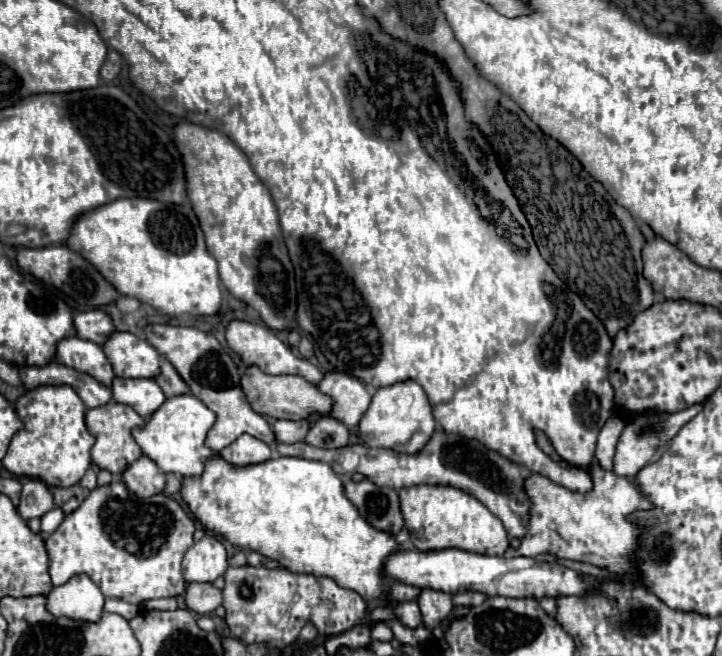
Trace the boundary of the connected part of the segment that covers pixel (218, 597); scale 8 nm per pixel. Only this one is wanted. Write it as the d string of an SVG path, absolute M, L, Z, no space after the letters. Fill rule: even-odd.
M188 584L186 606L196 614L212 614L222 604L222 592L212 584Z

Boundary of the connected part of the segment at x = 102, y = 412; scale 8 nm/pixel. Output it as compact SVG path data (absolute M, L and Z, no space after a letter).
M108 402L106 406L100 408L92 408L86 412L86 426L88 430L96 436L96 444L92 446L92 462L108 472L112 472L114 476L120 476L134 460L138 460L142 456L142 450L138 448L132 430L134 428L142 428L146 424L146 420L142 416L138 416L130 406L118 404L118 402Z

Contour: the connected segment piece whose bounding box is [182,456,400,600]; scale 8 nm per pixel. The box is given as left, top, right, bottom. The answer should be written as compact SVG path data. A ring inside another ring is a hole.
M220 456L212 458L206 462L206 468L204 468L204 474L200 478L190 478L190 480L184 480L182 484L182 498L186 500L188 508L192 510L192 514L204 524L204 528L216 532L218 536L226 538L230 544L242 548L242 550L256 550L272 560L276 560L280 566L284 566L286 570L290 572L298 572L298 574L312 574L312 576L328 576L332 578L340 588L348 588L348 590L354 590L358 592L364 600L376 600L382 596L384 588L386 588L386 582L388 582L388 576L386 576L386 560L400 550L396 538L390 534L390 532L382 532L378 528L374 528L360 512L358 508L354 508L354 504L346 498L346 492L344 492L344 480L330 468L330 464L326 462L316 462L316 460L306 460L306 458L288 458L288 456L280 456L280 458L272 458L268 462L262 462L262 464L252 464L252 466L246 466L246 468L234 468L230 466L228 462L224 462Z

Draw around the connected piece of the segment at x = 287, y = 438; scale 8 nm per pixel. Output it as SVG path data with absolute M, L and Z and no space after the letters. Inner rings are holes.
M316 412L316 414L310 414L308 418L302 418L302 420L276 420L276 424L274 424L276 442L284 442L284 444L302 442L306 438L306 432L320 418L322 418L322 414Z

